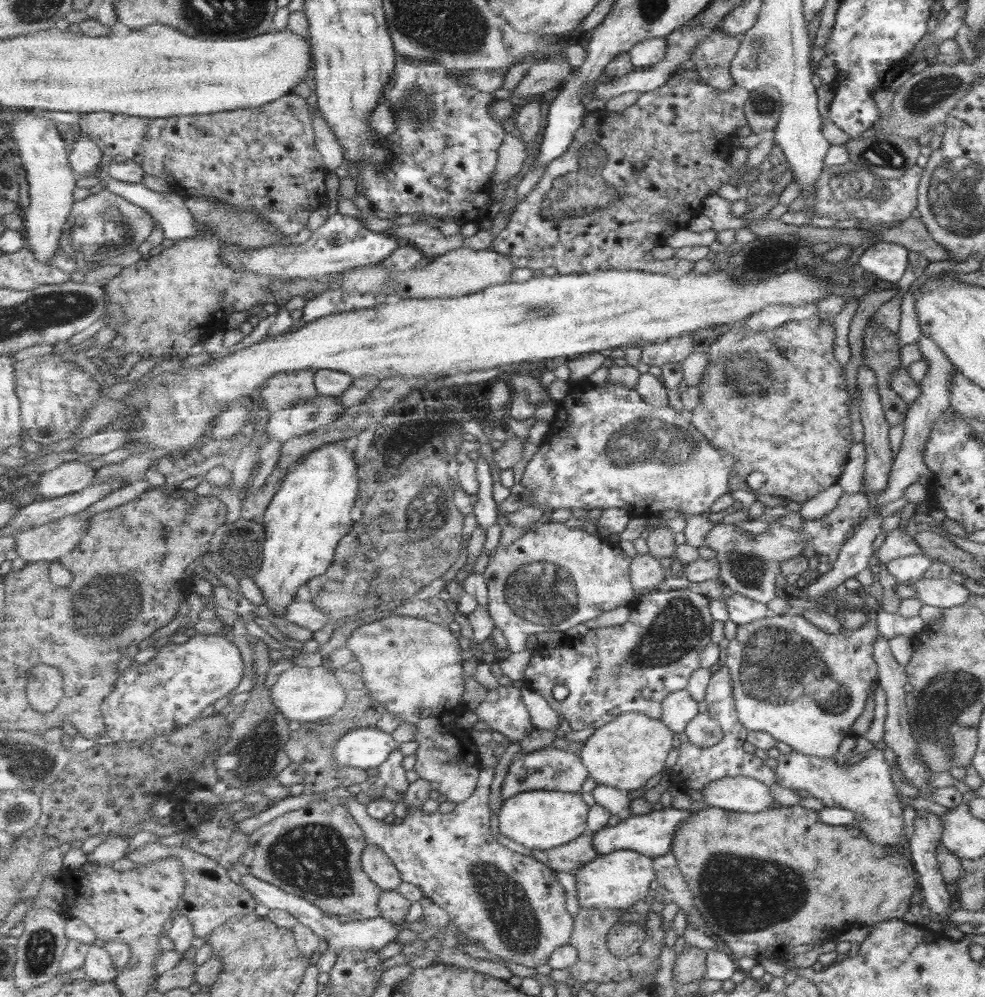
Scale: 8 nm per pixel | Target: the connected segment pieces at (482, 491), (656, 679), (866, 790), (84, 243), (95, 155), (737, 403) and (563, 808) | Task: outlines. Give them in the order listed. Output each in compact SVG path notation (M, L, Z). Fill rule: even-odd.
M478 450L479 457L477 460L477 473L479 473L479 482L481 482L481 488L479 488L478 501L474 506L474 516L478 523L485 532L497 524L497 503L493 500L493 476L491 476L491 470L487 465L485 459Z
M687 587L685 589L675 588L670 591L655 590L653 592L649 592L649 594L639 596L633 601L630 605L629 618L623 625L588 629L587 634L583 638L575 640L575 644L564 644L559 648L545 648L542 652L535 652L527 666L525 684L527 687L539 692L543 698L546 698L547 702L551 705L551 708L561 714L572 729L598 729L605 726L605 724L613 722L616 716L619 716L624 712L640 712L647 716L655 717L656 719L662 719L663 701L667 698L667 695L670 695L675 691L686 689L694 672L701 667L701 652L703 652L705 645L709 644L710 628L713 622L713 617L709 615L709 599L703 594L700 594L697 589ZM555 686L565 686L568 688L569 694L565 697L565 699L563 699L563 701L555 700L555 698L553 698L553 688L555 688Z
M871 748L861 755L863 758L859 762L841 766L835 762L835 757L818 758L791 749L789 754L780 753L776 759L777 766L774 771L776 784L787 788L791 794L797 789L804 790L808 797L819 800L823 807L841 808L853 812L856 830L880 847L902 847L904 835L902 811L912 806L912 800L928 800L946 809L954 808L962 802L962 794L953 786L932 788L930 792L916 794L913 798L903 797L893 786L890 766L883 758L882 750Z
M103 189L75 202L73 212L63 226L59 248L64 255L74 257L76 274L83 276L91 270L93 261L137 250L149 238L155 222L155 218L143 207Z
M82 132L75 140L69 154L76 180L87 178L93 170L99 169L102 165L101 158L104 155L101 148L85 132Z
M814 317L806 320L789 320L769 330L768 332L750 332L745 328L741 328L739 324L733 324L731 330L727 330L725 334L715 338L714 342L704 349L704 356L707 358L707 367L703 373L703 380L698 386L701 390L701 403L698 411L689 414L690 422L695 425L706 437L711 444L717 446L719 451L723 453L731 453L737 456L735 464L733 464L733 475L735 478L729 480L731 490L747 490L745 477L750 472L761 472L765 476L766 483L759 490L754 490L757 494L773 494L775 496L783 496L789 500L793 500L801 504L807 499L815 496L815 494L825 490L827 487L835 487L836 480L839 478L845 461L847 461L847 453L851 446L851 430L848 418L849 396L845 390L845 379L843 374L843 365L837 363L832 356L832 345L835 334L831 323L819 321Z
M535 790L505 798L497 813L500 833L529 849L551 849L588 832L590 807L577 792Z

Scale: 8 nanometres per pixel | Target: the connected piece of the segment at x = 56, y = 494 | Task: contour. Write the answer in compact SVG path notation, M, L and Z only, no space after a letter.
M69 461L40 475L37 493L43 499L51 500L81 492L95 482L95 472L88 462Z

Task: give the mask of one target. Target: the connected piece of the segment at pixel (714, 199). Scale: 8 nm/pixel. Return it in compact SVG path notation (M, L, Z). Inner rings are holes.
M711 193L703 197L703 214L712 220L711 230L719 232L725 229L738 229L747 226L747 216L733 217L731 215L731 201L719 197L716 193Z

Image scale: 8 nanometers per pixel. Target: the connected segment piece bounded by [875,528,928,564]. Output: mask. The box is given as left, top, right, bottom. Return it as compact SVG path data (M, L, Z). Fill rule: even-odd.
M895 528L887 532L881 546L875 552L879 564L885 564L887 561L893 560L893 558L903 556L918 555L927 557L928 554L913 540L914 538L905 533L903 529Z

